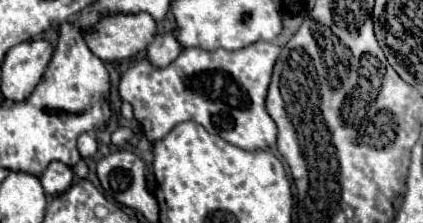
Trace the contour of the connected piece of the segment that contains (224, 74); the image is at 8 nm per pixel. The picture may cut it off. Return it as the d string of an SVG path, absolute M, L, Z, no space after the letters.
M255 42L241 50L201 50L201 48L185 48L177 60L173 60L165 68L153 66L147 58L129 66L119 80L119 96L133 106L135 120L141 124L143 134L149 142L159 142L177 126L177 122L199 122L209 134L221 136L233 146L245 150L271 148L275 146L277 126L265 110L265 94L271 80L273 64L279 56L281 48L275 42Z

